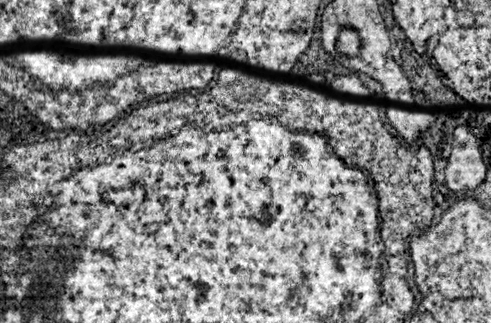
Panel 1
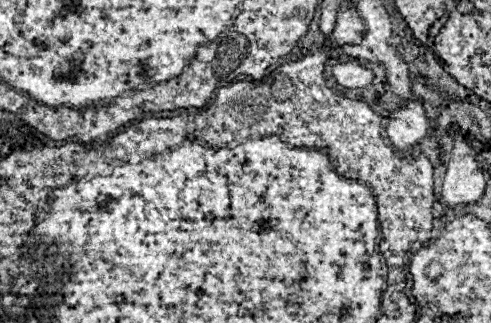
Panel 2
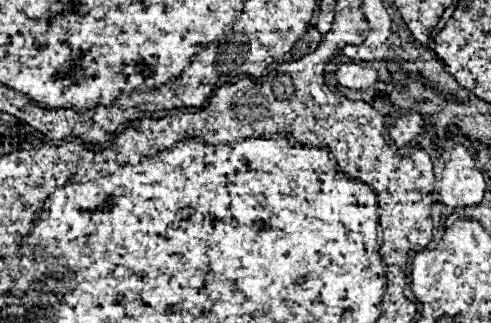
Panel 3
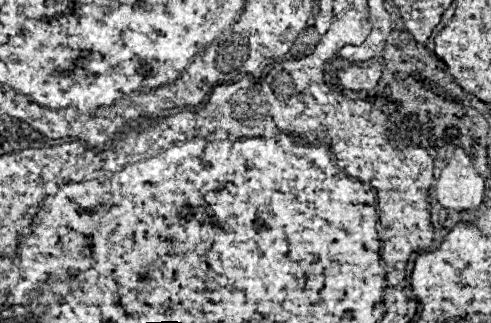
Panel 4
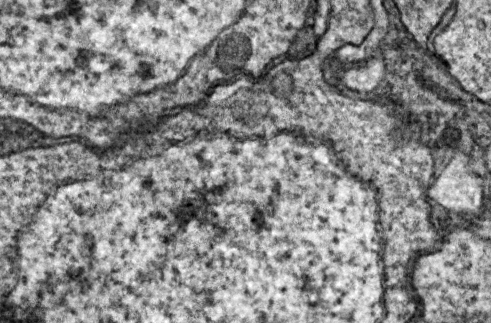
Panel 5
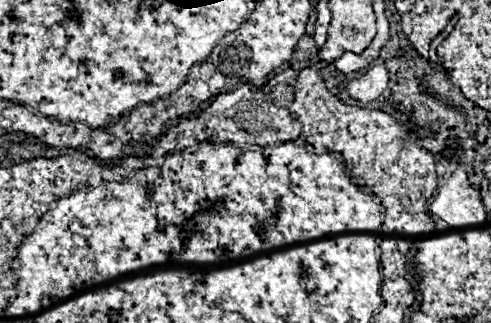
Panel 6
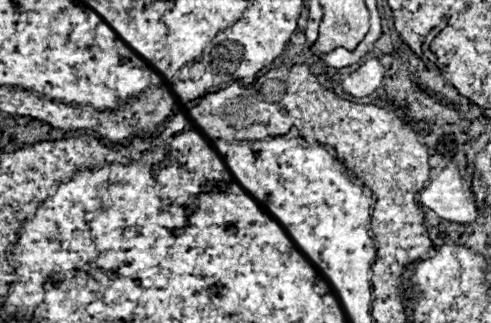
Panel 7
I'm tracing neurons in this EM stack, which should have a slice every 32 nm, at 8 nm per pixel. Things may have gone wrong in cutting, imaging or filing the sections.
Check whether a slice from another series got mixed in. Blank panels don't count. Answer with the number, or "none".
none

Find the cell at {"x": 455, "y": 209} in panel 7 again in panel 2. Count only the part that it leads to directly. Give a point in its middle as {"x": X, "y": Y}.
{"x": 464, "y": 183}

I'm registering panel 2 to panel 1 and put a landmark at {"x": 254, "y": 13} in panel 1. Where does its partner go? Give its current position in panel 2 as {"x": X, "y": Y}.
{"x": 255, "y": 0}

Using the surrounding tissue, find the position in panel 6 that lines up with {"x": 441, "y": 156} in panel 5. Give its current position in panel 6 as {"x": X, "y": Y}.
{"x": 443, "y": 167}

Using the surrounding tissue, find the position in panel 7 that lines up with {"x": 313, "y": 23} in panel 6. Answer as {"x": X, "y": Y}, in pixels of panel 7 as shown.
{"x": 305, "y": 19}

